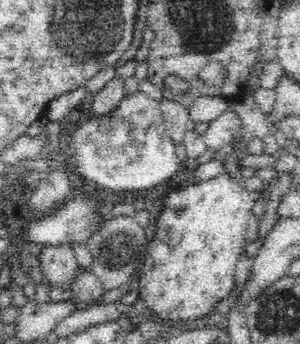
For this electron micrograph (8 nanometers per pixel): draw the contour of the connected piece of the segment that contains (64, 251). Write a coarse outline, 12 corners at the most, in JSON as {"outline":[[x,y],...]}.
{"outline":[[70,245],[46,246],[36,265],[54,287],[79,269]]}

